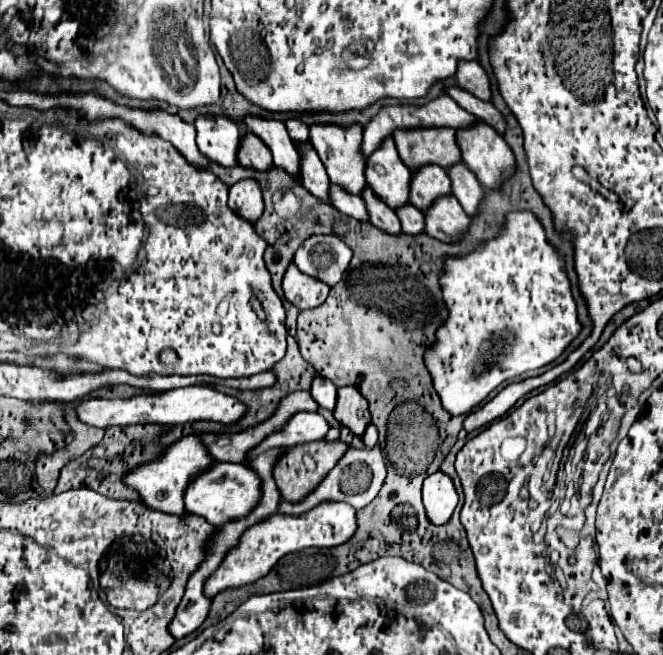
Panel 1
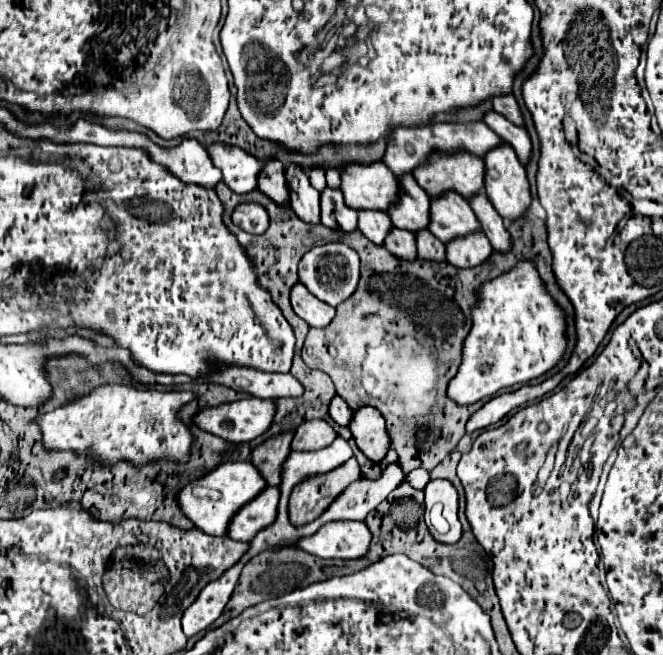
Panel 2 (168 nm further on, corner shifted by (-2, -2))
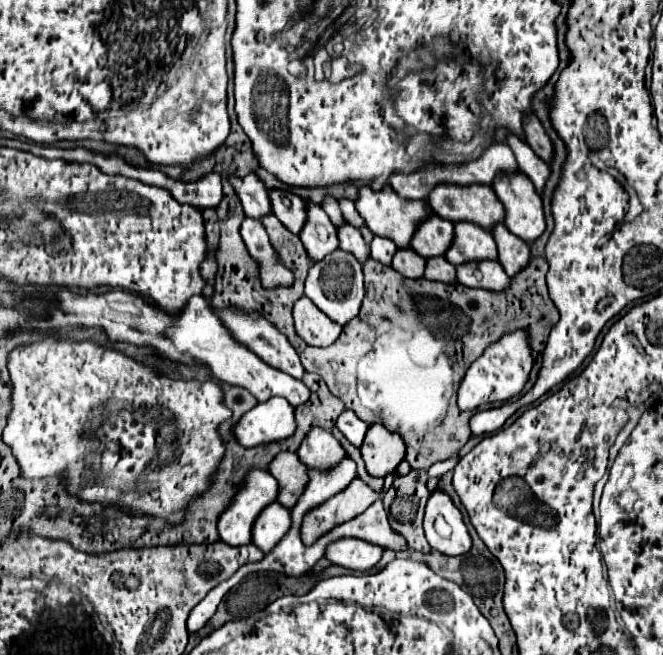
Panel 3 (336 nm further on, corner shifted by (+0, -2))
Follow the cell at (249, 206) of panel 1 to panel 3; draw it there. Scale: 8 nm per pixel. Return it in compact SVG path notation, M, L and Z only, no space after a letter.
M246 217L242 223L242 239L248 247L250 257L260 267L260 283L264 289L278 289L278 287L292 287L292 271L284 267L280 255L272 249L268 241L268 233L262 223L256 219Z

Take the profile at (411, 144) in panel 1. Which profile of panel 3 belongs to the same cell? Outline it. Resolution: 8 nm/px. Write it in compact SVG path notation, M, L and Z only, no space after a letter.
M442 183L434 187L428 203L436 215L452 223L472 221L486 231L492 231L498 223L504 223L506 217L502 203L488 185L458 187Z

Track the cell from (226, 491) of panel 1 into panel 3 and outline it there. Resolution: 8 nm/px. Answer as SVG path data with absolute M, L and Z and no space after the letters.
M270 503L254 523L252 543L260 547L264 553L268 553L288 533L288 527L290 527L290 511L280 503Z

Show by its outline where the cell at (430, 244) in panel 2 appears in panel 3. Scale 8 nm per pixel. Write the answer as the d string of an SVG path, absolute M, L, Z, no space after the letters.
M432 257L426 261L426 279L440 281L440 283L458 283L456 267L450 265L444 257Z

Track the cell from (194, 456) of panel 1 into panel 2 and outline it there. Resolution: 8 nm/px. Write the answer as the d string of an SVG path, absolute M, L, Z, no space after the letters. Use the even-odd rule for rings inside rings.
M222 461L222 467L214 467L210 475L202 479L194 479L194 483L188 483L182 491L178 491L178 507L182 507L182 513L198 527L200 531L208 535L226 535L228 521L232 515L250 499L254 499L262 489L266 487L266 481L260 477L258 469L250 461ZM196 491L202 491L202 497L196 495Z

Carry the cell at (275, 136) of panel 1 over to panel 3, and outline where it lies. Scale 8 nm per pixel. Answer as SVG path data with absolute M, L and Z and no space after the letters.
M308 201L308 221L300 233L300 239L304 243L304 249L308 253L308 259L312 263L318 263L326 255L338 249L340 241L336 235L336 227L332 225L330 217L324 213L322 207Z

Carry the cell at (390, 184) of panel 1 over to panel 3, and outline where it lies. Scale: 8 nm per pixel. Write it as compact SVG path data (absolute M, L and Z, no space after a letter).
M432 215L418 225L412 239L412 249L424 259L432 259L444 257L448 243L452 243L452 223L440 219L438 215Z

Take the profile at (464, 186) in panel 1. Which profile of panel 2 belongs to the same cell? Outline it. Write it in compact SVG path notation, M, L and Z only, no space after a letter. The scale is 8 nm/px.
M478 193L476 197L472 195L468 199L468 203L470 203L476 219L480 221L484 235L492 243L492 247L496 251L508 251L510 249L510 235L508 235L508 231L504 227L504 219L498 215L494 205L488 201L488 197Z

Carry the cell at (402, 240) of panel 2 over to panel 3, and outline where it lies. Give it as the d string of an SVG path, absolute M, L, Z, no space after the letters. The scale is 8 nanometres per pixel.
M398 249L394 255L394 261L392 261L392 267L408 279L420 279L420 277L424 277L426 261L420 259L420 255L416 255L416 251L412 251L412 249Z

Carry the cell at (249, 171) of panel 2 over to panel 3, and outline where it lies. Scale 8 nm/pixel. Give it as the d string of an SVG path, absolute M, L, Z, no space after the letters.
M254 173L246 175L244 179L230 177L230 183L234 185L234 189L244 205L246 217L262 219L264 215L272 213L272 203L268 199L268 191L266 191L264 183Z

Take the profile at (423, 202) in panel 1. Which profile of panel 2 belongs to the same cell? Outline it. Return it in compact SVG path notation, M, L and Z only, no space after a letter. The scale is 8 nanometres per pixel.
M444 191L430 201L428 229L442 243L446 243L454 239L454 235L468 235L470 231L480 231L480 223L462 195L458 195L456 191Z

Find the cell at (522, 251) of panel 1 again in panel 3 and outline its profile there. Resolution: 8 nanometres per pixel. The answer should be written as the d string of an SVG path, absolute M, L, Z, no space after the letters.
M514 331L504 335L498 343L490 345L482 357L478 357L470 369L466 371L466 377L460 383L458 391L458 407L462 411L474 411L476 407L484 403L496 403L496 401L508 401L514 395L518 395L530 375L532 369L532 357L530 357L530 345L526 331Z

